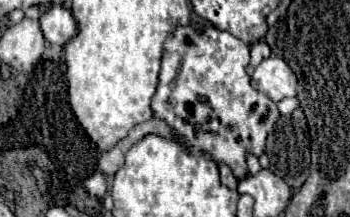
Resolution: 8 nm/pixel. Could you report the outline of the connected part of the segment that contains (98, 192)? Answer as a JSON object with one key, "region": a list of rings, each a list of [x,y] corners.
{"region":[[[95,172],[95,174],[91,174],[89,178],[85,178],[85,180],[81,182],[81,188],[83,188],[89,196],[93,196],[93,198],[103,198],[103,196],[105,196],[105,190],[107,190],[105,176],[103,176],[101,172]]]}

